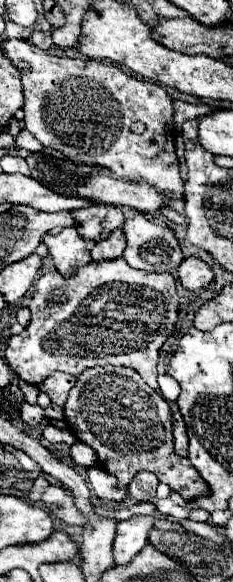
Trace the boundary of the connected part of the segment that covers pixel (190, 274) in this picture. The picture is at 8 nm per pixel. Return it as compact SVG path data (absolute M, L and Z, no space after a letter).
M196 257L184 259L178 267L178 281L188 291L206 289L212 283L212 279L214 279L214 275L212 275L210 267L204 261L196 259Z

